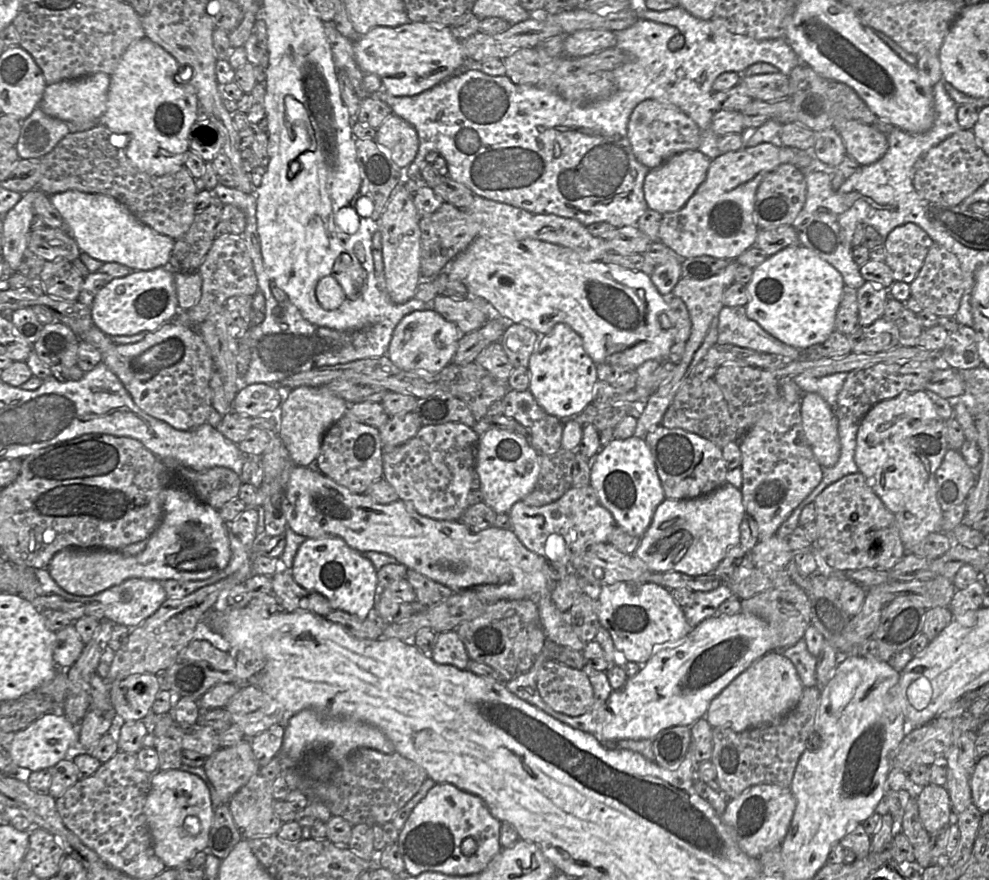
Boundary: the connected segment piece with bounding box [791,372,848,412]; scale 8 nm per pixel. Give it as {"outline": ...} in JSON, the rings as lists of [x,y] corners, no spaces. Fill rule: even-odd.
{"outline":[[[840,372],[823,377],[810,377],[805,374],[798,374],[791,377],[799,385],[804,393],[817,393],[836,410],[838,394],[841,391],[848,373]]]}

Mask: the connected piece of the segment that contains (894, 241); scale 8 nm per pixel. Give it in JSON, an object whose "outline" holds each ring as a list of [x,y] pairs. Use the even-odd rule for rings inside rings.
{"outline":[[[908,222],[895,227],[884,241],[884,262],[894,281],[910,284],[922,268],[933,243],[931,237],[917,224]]]}

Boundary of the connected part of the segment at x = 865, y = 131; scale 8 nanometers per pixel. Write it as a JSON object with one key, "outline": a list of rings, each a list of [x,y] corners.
{"outline":[[[835,117],[833,128],[842,137],[846,154],[861,166],[878,161],[888,149],[887,135],[872,125],[844,117]]]}

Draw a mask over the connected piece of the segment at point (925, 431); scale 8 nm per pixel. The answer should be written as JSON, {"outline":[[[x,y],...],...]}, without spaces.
{"outline":[[[904,391],[874,405],[860,422],[854,459],[868,486],[895,516],[900,537],[907,553],[927,535],[941,532],[943,510],[937,500],[936,471],[949,449],[946,423],[937,413],[927,391]]]}

